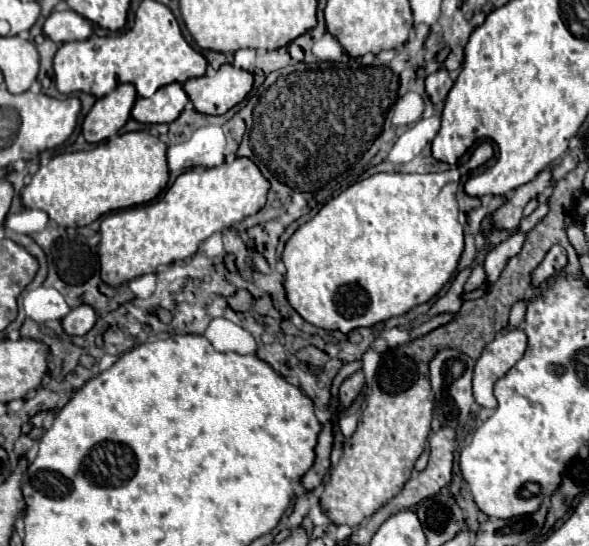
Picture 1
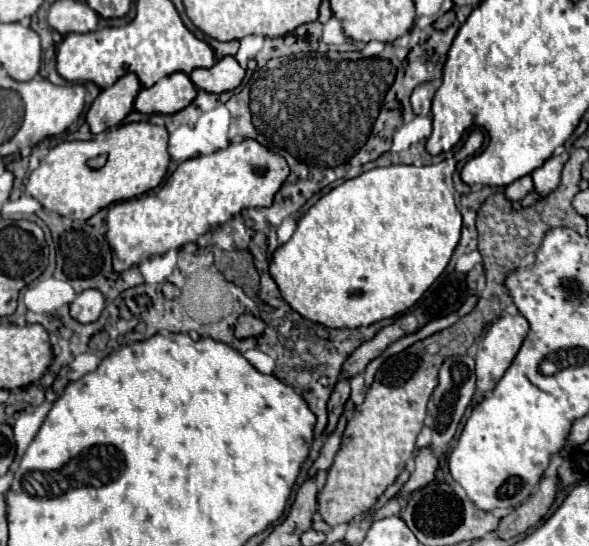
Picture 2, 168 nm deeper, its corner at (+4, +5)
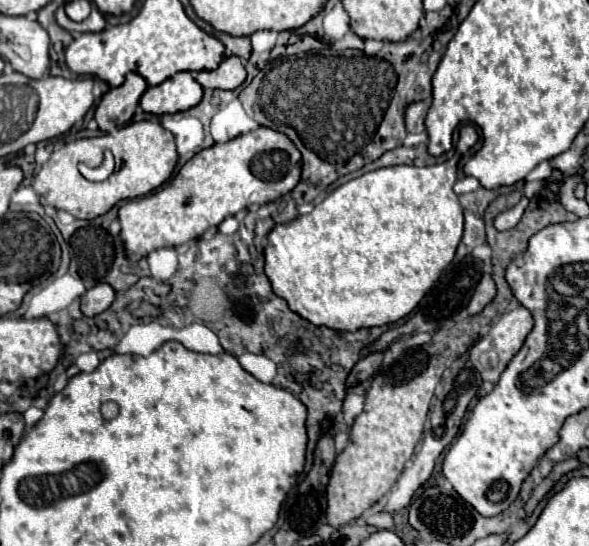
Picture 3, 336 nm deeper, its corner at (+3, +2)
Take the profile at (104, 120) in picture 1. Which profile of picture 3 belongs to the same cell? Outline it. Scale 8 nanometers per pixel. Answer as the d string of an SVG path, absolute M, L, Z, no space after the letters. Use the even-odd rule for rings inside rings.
M128 73L126 81L120 87L110 89L100 103L96 105L94 119L102 133L126 123L132 119L142 93L148 89L148 83L138 73Z

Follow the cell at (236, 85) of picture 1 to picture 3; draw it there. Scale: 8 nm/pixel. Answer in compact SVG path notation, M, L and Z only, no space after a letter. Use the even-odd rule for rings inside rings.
M232 55L220 63L214 71L198 71L194 73L194 79L204 89L236 89L246 79L246 69L240 63L240 57Z

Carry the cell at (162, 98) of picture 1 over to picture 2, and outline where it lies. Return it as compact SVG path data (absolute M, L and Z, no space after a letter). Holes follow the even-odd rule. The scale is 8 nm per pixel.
M175 72L161 78L151 88L141 88L135 100L135 110L143 114L175 114L187 108L197 96L195 84L185 72Z

